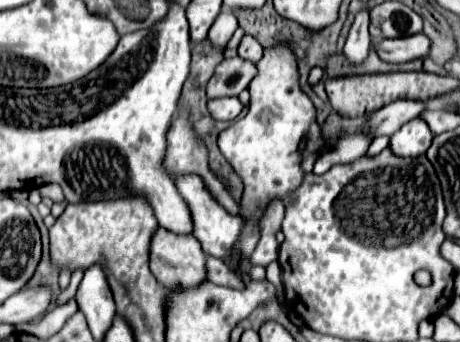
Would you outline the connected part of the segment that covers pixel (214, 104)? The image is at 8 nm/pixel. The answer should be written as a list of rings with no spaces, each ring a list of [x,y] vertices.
[[[218,98],[208,102],[208,112],[216,120],[234,120],[242,112],[242,104],[238,98]]]

